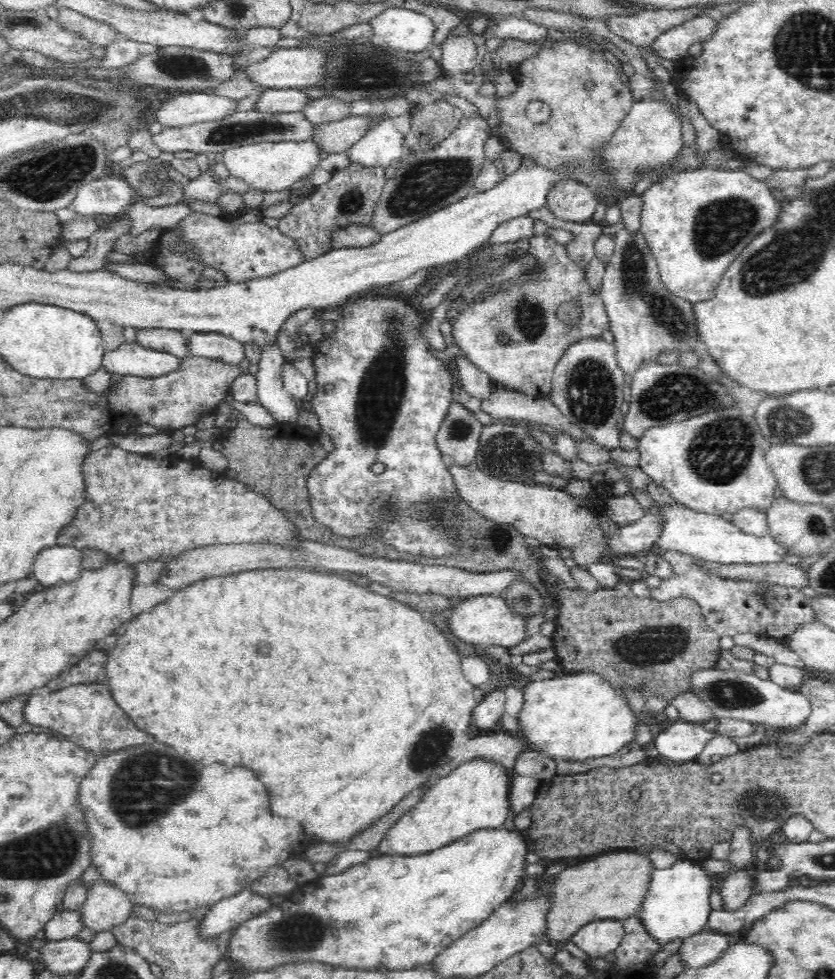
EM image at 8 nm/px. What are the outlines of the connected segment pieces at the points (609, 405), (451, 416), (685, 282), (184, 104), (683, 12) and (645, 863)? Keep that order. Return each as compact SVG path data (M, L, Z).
M586 338L585 341L569 346L562 354L554 368L550 401L559 408L571 425L578 426L588 438L604 446L606 450L613 450L619 446L625 418L620 409L624 402L624 374L618 365L614 345L602 338Z
M453 400L452 408L449 409L449 413L445 416L445 421L442 422L436 443L442 455L447 455L452 464L466 467L470 465L478 455L480 436L484 426L478 422L478 419L476 419L473 414L474 412L463 407L460 402Z
M702 167L688 171L680 171L679 173L670 174L669 177L652 184L641 196L642 212L639 232L644 235L646 243L648 243L650 247L650 251L652 251L658 263L661 281L670 293L675 294L678 298L682 297L684 301L690 301L691 304L708 301L714 296L718 282L721 281L722 275L726 272L728 266L732 264L732 261L740 256L742 250L744 250L760 232L764 233L767 229L773 228L773 226L777 224L777 221L780 220L782 212L781 202L774 198L769 186L766 186L766 183L762 180L754 179L754 177L746 173L745 170L733 171L724 168Z
M176 92L155 111L154 121L164 128L179 127L198 121L222 120L236 113L237 108L241 108L239 102L213 93Z
M698 4L682 9L650 9L636 15L613 17L605 22L614 34L642 48L650 46L663 32L705 15L703 7Z
M639 851L606 854L586 864L568 866L554 875L556 901L546 918L547 941L570 939L582 926L603 919L626 919L641 913L653 878L654 863Z

